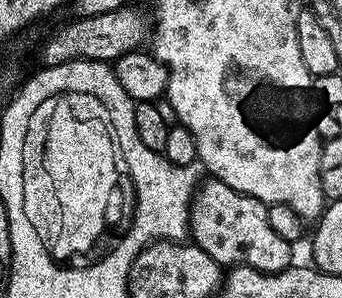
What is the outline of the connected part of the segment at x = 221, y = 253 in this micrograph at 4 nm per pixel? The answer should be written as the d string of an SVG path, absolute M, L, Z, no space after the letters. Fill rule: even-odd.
M211 176L205 177L201 181L192 196L192 207L188 209L188 229L191 241L195 246L202 248L202 252L206 252L206 256L210 256L222 268L249 266L260 270L263 274L279 274L281 270L287 270L294 262L294 258L292 258L293 243L282 240L282 236L278 236L278 232L274 232L274 227L270 225L268 206L254 196L246 196L242 192L230 188L230 184L222 184L222 180Z

